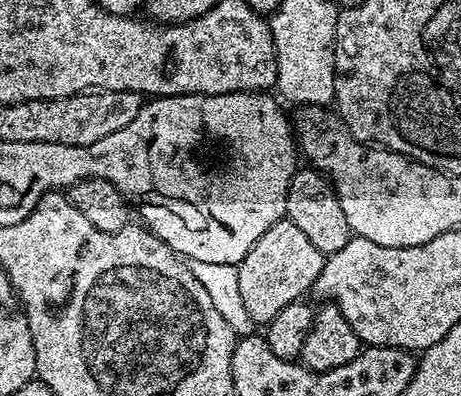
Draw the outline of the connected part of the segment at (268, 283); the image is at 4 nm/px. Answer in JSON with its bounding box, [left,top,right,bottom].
[237,219,325,323]

